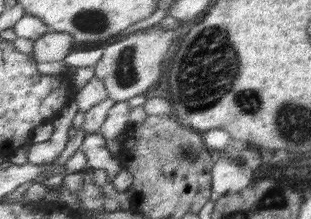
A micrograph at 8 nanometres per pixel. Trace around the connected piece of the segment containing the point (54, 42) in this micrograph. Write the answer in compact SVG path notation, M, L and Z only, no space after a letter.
M53 30L35 41L33 53L38 63L57 62L71 54L75 43L76 39L70 32Z

